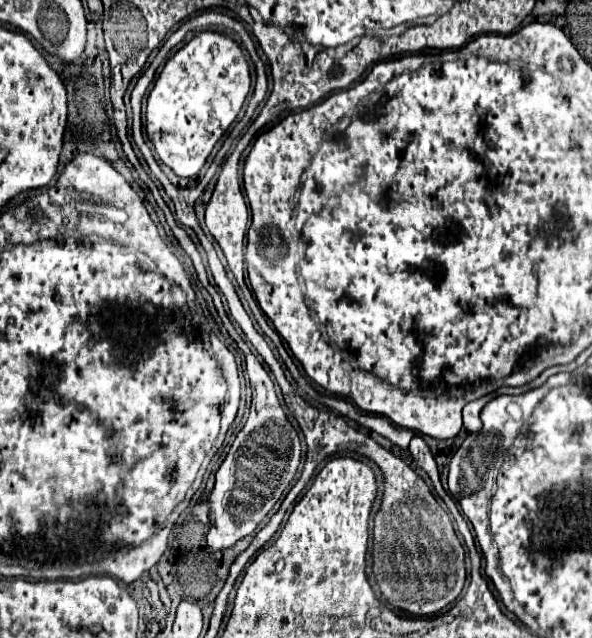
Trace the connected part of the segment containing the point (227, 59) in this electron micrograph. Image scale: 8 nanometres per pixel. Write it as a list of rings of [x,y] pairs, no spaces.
[[[197,33],[165,63],[147,101],[145,129],[159,159],[179,177],[197,175],[215,143],[239,115],[249,89],[249,63],[241,47],[223,33]]]

